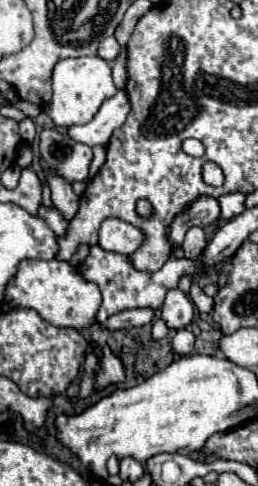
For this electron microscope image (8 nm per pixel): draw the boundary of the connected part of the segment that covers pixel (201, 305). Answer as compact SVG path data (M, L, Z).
M193 283L192 286L190 286L189 295L192 296L192 302L196 304L196 308L198 308L200 312L210 312L210 310L213 309L213 298L206 296L206 294L202 292L202 288L196 283Z

